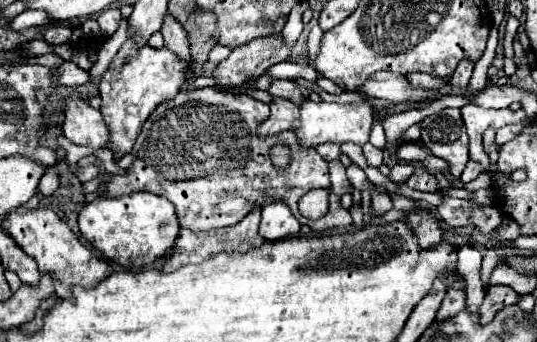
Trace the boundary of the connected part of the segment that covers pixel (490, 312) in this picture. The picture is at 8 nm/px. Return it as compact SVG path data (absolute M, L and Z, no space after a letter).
M493 287L493 289L489 289L487 295L485 295L485 301L483 301L481 309L479 309L479 323L481 325L491 323L491 319L503 307L517 305L517 301L519 301L519 295L513 289L505 289L505 287Z

